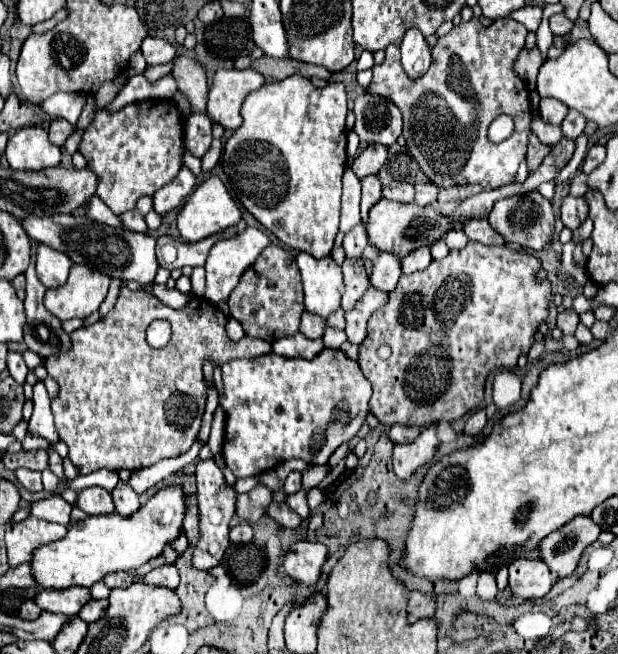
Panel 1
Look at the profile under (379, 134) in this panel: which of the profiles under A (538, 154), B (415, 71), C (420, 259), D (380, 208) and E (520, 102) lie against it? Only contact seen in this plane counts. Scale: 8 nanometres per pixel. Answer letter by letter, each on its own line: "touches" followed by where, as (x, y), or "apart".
A: apart
B: apart
C: apart
D: apart
E: touches (393, 102)

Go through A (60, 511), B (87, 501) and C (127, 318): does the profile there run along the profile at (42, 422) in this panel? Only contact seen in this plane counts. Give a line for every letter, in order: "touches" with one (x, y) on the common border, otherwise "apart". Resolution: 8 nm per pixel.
A: apart
B: apart
C: touches (53, 420)

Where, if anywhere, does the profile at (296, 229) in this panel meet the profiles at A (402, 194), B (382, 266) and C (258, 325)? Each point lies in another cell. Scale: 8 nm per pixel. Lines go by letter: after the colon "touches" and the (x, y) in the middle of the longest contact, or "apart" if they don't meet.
A: apart
B: apart
C: touches (287, 248)

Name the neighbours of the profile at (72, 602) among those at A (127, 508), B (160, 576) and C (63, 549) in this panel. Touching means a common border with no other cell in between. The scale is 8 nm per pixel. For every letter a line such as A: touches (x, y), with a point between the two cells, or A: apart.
A: apart
B: apart
C: touches (67, 587)

